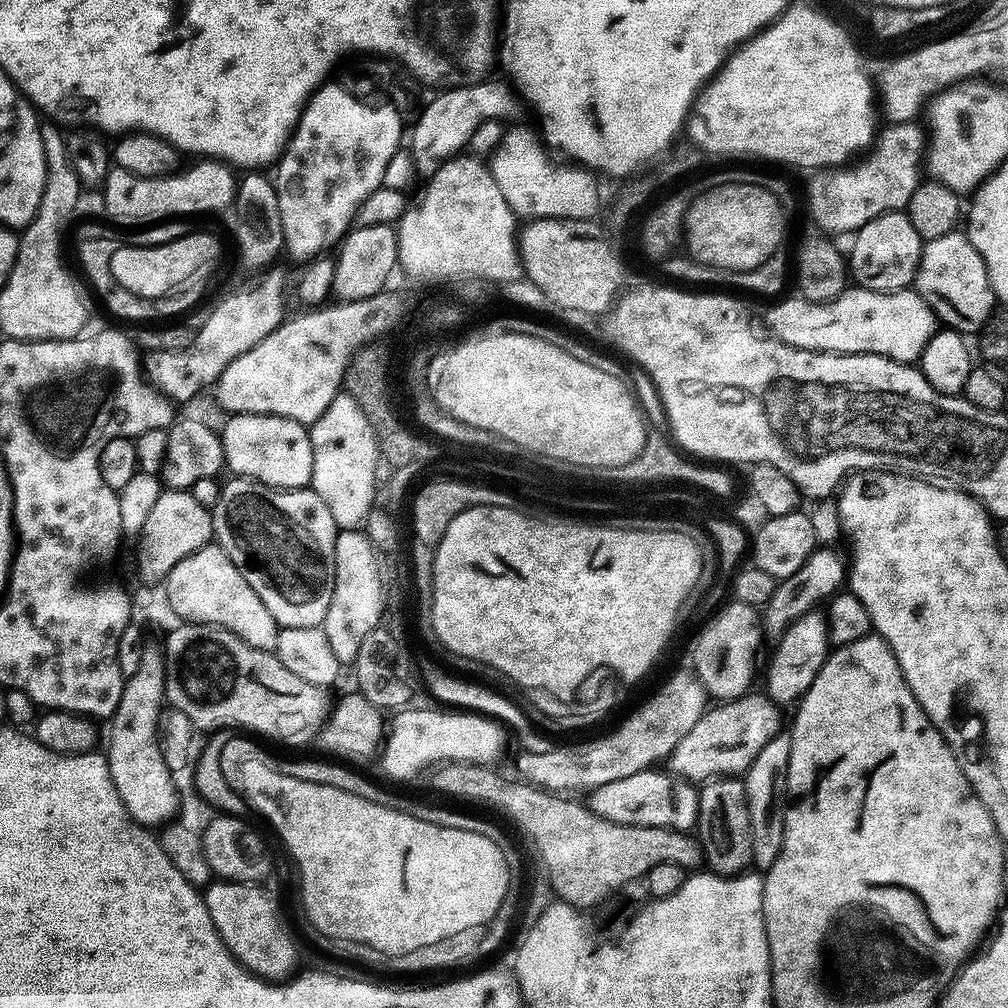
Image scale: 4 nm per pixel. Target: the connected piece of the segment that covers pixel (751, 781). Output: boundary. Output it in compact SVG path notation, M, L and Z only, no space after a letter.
M777 734L758 750L758 758L743 773L742 779L745 786L745 796L748 799L749 816L752 819L753 830L753 854L755 867L767 870L782 852L784 841L784 780L789 779L788 767L790 766L790 742L791 735Z

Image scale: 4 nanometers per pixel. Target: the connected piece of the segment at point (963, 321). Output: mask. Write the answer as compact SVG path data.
M960 230L942 234L942 238L934 238L921 247L914 290L928 303L945 329L961 334L979 333L998 308L986 262L982 262L982 254L978 254L967 235Z

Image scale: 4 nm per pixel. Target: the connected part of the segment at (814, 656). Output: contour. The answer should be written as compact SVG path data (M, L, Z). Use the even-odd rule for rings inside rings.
M813 610L804 616L799 616L783 633L772 654L772 661L768 664L768 689L766 695L776 706L782 704L795 705L810 690L810 682L822 670L824 661L828 659L830 641L828 638L828 624L823 611Z

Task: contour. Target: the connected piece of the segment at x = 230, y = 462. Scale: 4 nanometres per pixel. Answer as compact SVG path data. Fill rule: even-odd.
M232 414L227 417L222 439L227 471L269 484L272 488L307 488L312 483L314 450L312 433L305 425L285 416Z

